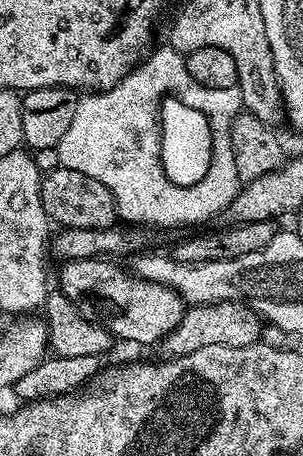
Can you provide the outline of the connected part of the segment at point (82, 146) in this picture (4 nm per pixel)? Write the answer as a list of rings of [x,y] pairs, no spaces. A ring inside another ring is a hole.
[[[170,45],[157,47],[135,66],[116,87],[110,87],[108,91],[79,95],[77,113],[73,113],[73,121],[69,125],[69,130],[65,132],[65,137],[61,137],[57,148],[57,163],[61,167],[77,169],[77,173],[85,173],[85,177],[93,177],[93,181],[101,181],[101,185],[105,185],[105,189],[109,189],[109,193],[113,193],[115,210],[120,220],[131,225],[149,223],[153,227],[185,227],[189,223],[201,223],[213,215],[221,215],[226,212],[233,197],[241,190],[237,161],[233,153],[231,126],[244,110],[243,95],[238,87],[205,89],[205,85],[197,85],[197,81],[193,81],[193,77],[189,77],[187,60],[180,51],[174,51]],[[168,96],[175,96],[185,105],[200,110],[211,126],[212,160],[209,161],[209,169],[206,170],[204,177],[193,185],[182,187],[174,184],[173,181],[167,179],[165,169],[162,167],[160,104]]]

